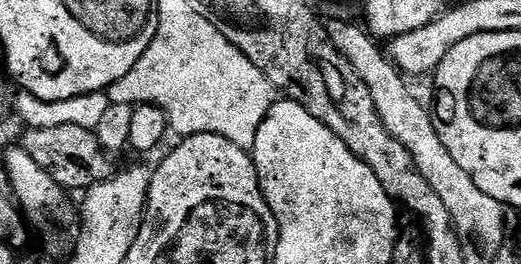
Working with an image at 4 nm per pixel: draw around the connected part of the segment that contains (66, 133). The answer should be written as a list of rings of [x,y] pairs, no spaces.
[[[60,124],[52,128],[30,128],[25,132],[21,149],[26,150],[28,156],[32,156],[32,160],[36,160],[36,164],[67,192],[89,191],[94,183],[113,178],[116,173],[116,166],[110,163],[111,155],[103,150],[98,139],[85,126]]]

